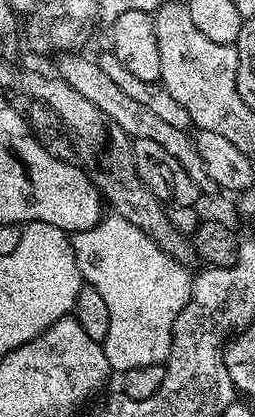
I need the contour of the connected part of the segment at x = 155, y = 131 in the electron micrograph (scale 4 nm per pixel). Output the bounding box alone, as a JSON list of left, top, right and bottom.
[55,54,208,185]

